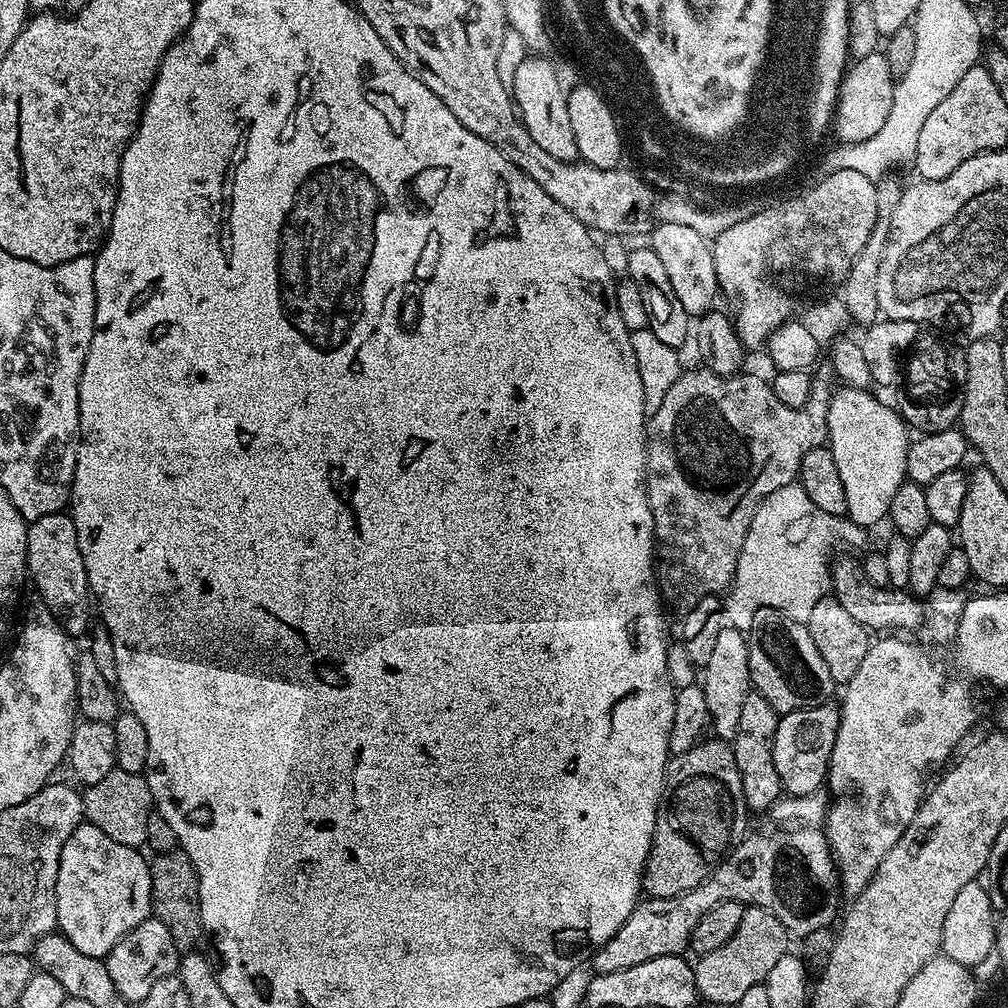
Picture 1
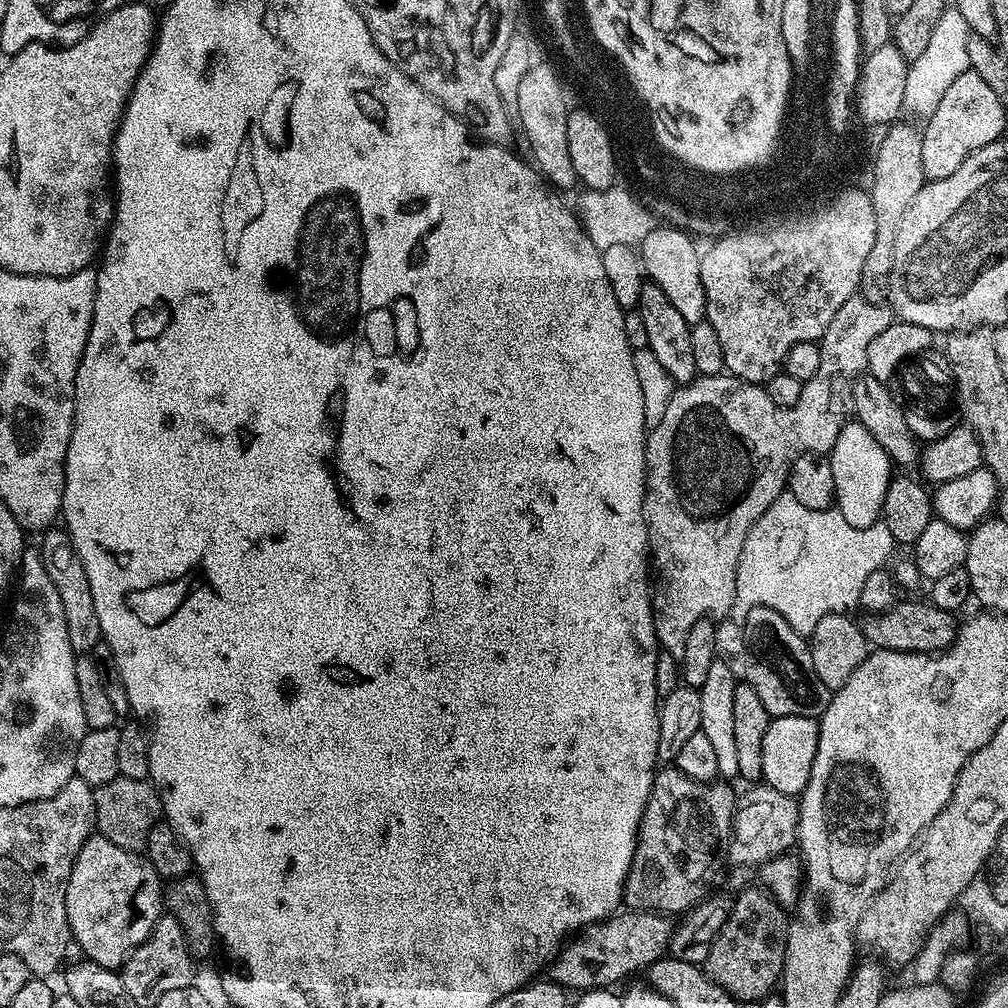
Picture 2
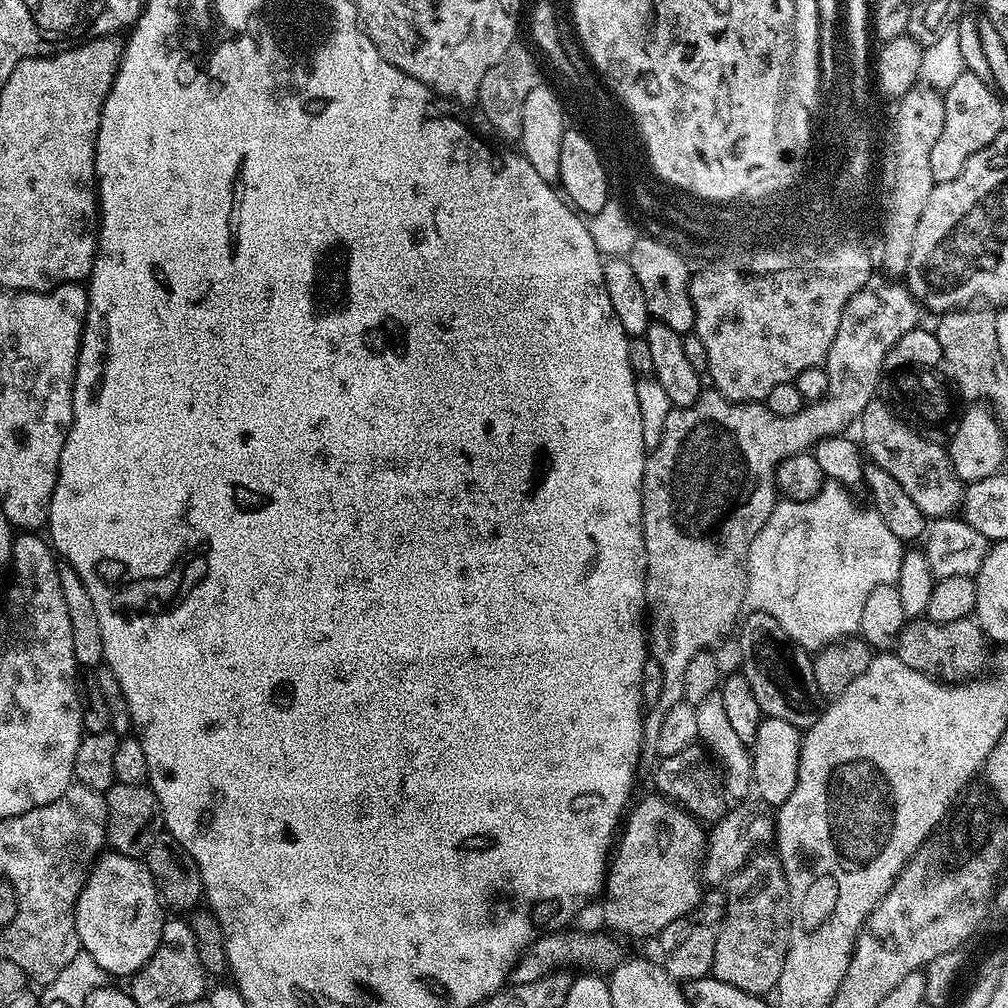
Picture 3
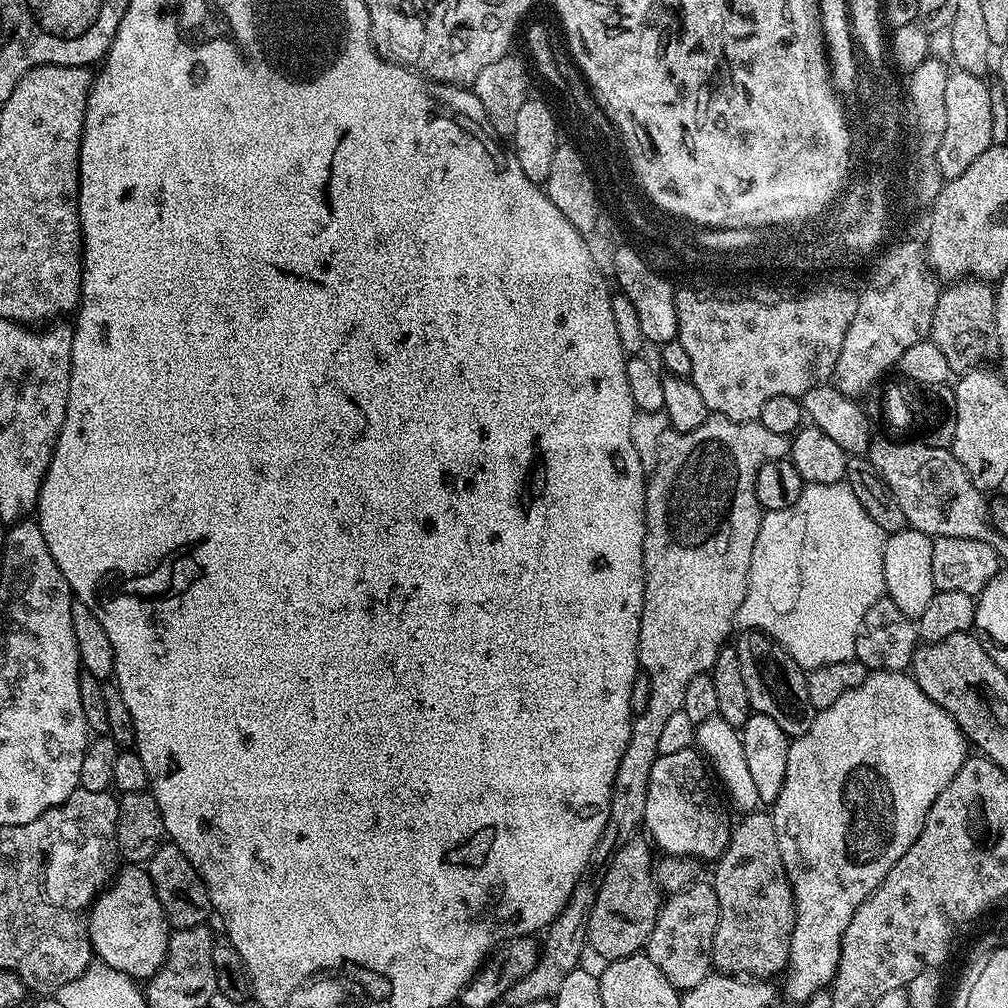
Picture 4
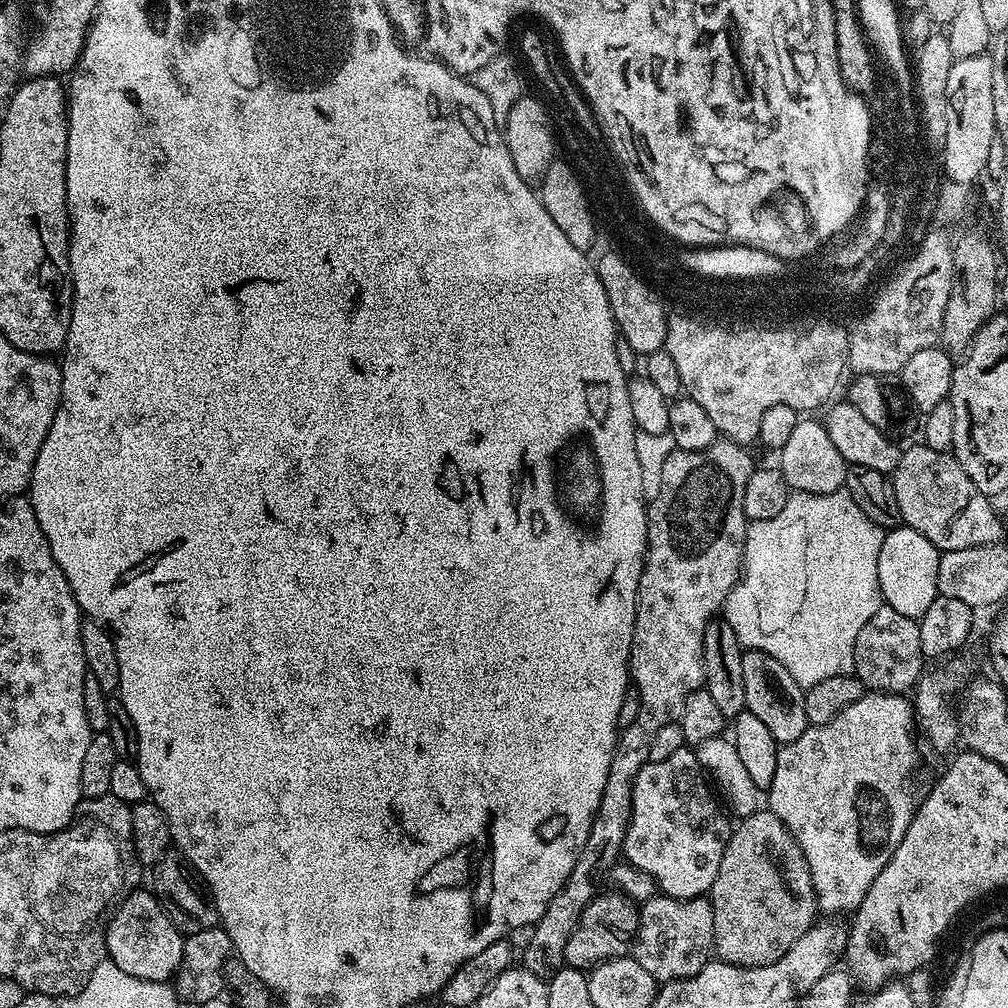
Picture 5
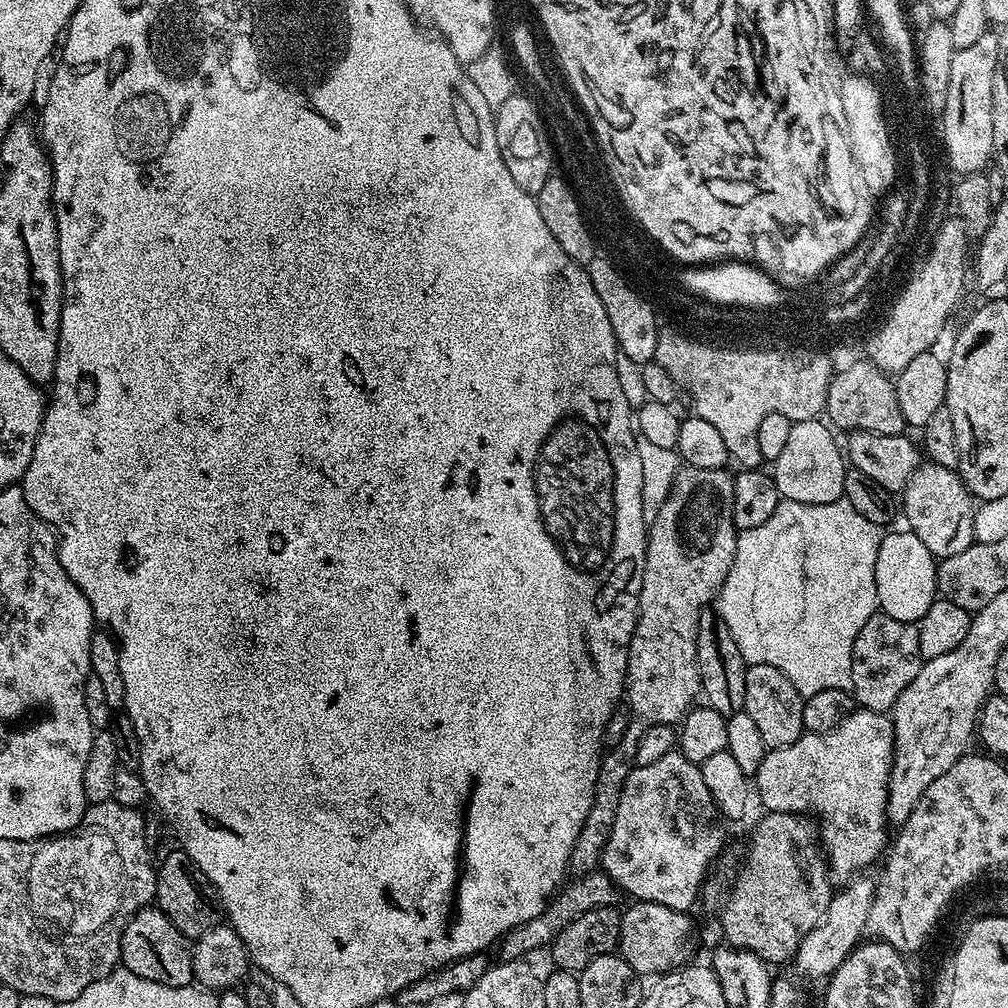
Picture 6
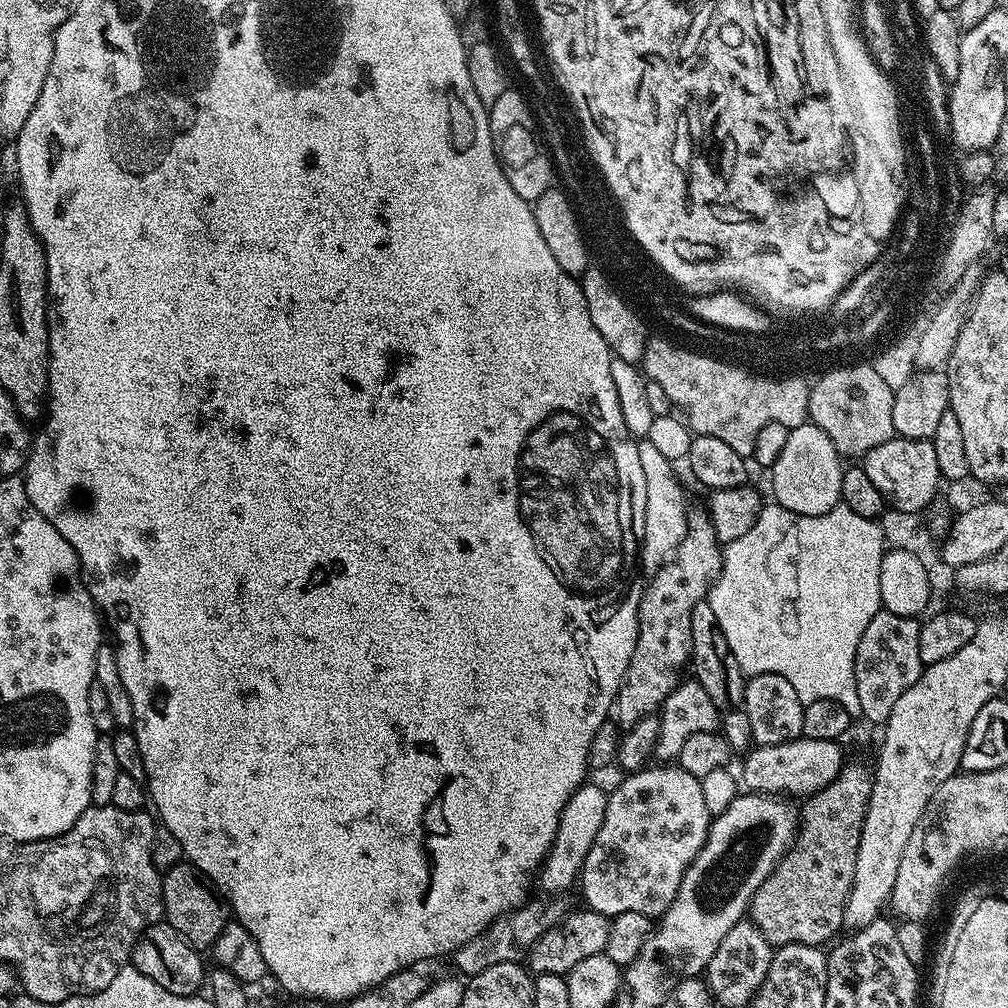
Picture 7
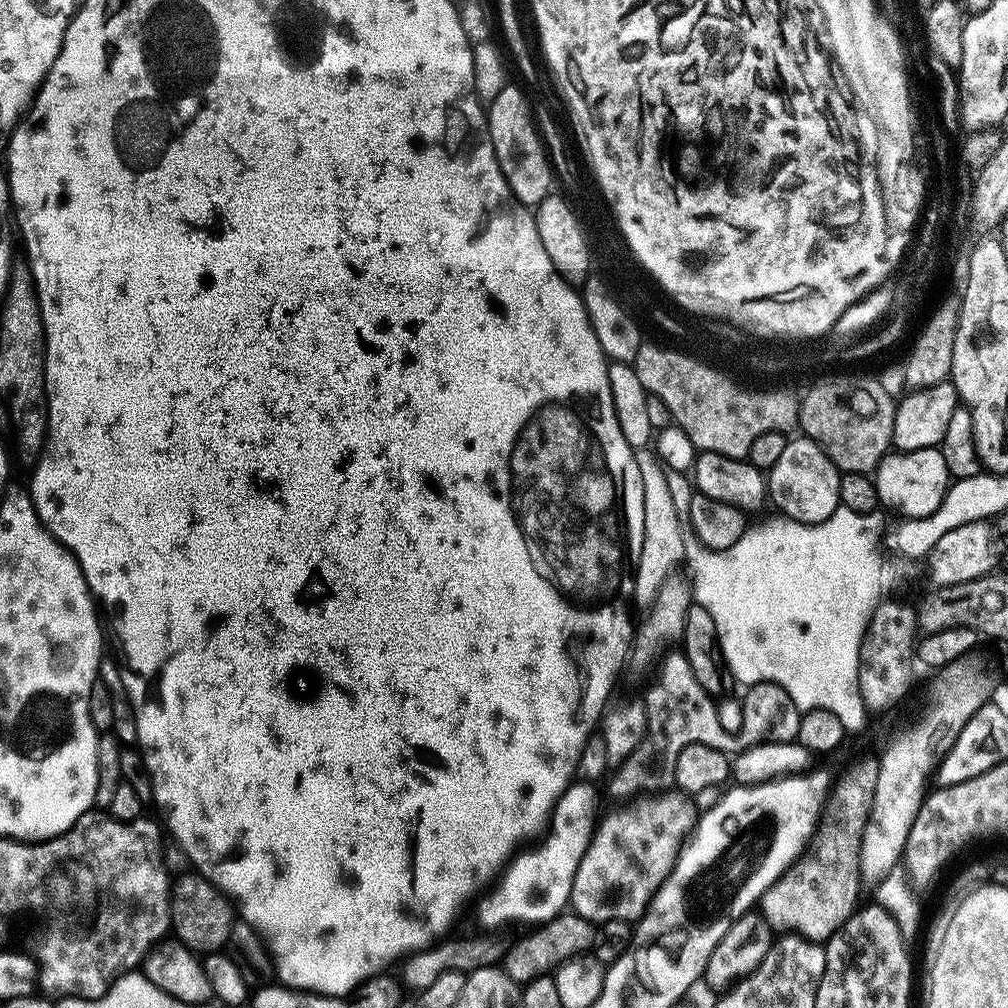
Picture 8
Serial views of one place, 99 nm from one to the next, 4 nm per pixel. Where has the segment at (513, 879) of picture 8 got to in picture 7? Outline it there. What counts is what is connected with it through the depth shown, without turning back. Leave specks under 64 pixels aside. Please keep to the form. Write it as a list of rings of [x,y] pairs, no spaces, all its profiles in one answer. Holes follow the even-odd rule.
[[[591,782],[581,784],[570,798],[570,802],[566,802],[560,815],[552,849],[538,872],[538,884],[545,888],[545,893],[564,894],[569,891],[567,888],[571,884],[573,887],[577,883],[579,874],[584,869],[586,854],[590,854],[590,846],[594,846],[594,838],[598,838],[598,830],[602,830],[607,805],[608,792]]]

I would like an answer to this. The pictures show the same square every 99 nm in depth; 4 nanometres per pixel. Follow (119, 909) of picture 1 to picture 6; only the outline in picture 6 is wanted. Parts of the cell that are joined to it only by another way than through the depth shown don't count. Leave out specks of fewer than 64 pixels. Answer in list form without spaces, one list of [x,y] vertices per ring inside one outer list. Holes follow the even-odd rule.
[[[155,906],[139,908],[128,919],[120,934],[120,958],[123,967],[138,974],[138,978],[169,984],[171,988],[187,988],[194,980],[189,941],[173,926],[170,918],[166,918],[166,914],[162,914]]]

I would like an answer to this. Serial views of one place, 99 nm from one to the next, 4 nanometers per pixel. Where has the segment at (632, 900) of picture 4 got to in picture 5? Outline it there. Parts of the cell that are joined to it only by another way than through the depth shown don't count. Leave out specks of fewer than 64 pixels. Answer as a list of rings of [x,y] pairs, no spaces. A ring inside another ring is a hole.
[[[615,890],[607,891],[601,891],[599,894],[593,896],[591,902],[581,912],[580,920],[576,923],[576,929],[572,931],[570,938],[566,942],[564,962],[567,967],[588,970],[595,965],[603,964],[606,960],[617,960],[620,956],[629,955],[632,941],[636,938],[636,926],[640,921],[640,913],[637,905],[629,900],[628,897],[620,895]]]

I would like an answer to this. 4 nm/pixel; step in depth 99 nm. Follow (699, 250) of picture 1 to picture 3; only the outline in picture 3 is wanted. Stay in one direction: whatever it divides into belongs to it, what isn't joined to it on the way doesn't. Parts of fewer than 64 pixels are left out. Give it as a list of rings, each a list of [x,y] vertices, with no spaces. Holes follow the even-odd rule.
[[[647,234],[637,235],[634,246],[626,255],[626,259],[633,267],[639,285],[642,286],[651,319],[670,326],[670,330],[675,332],[691,333],[694,329],[694,306],[688,293],[690,279],[690,267],[688,268],[686,262],[688,260],[671,245]]]

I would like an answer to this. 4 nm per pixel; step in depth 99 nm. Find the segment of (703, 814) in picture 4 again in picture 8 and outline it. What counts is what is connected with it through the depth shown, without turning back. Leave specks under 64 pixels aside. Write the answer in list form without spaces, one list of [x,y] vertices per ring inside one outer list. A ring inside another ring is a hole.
[[[670,790],[659,798],[645,800],[645,804],[634,804],[614,813],[609,820],[603,819],[586,854],[582,854],[582,862],[578,862],[570,908],[593,926],[611,920],[639,920],[676,865],[681,846],[696,826],[698,809],[691,795]]]

